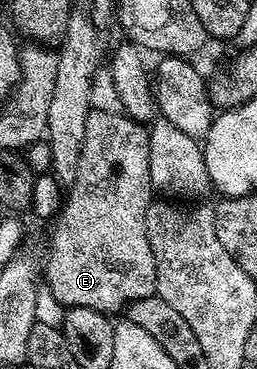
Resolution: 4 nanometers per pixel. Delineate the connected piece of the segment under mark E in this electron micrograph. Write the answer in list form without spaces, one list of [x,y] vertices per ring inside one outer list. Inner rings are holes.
[[[90,108],[89,118],[85,124],[85,138],[81,144],[81,154],[77,164],[77,174],[64,198],[59,216],[56,218],[57,230],[54,231],[53,238],[49,241],[49,254],[46,255],[45,261],[43,257],[43,285],[47,292],[62,307],[89,307],[108,315],[116,315],[115,313],[119,312],[121,308],[122,312],[139,299],[154,296],[157,291],[157,272],[155,271],[155,257],[151,251],[151,243],[147,239],[147,207],[152,205],[154,200],[155,190],[151,183],[151,167],[149,166],[149,129],[142,122],[126,116],[124,112],[112,113]]]

